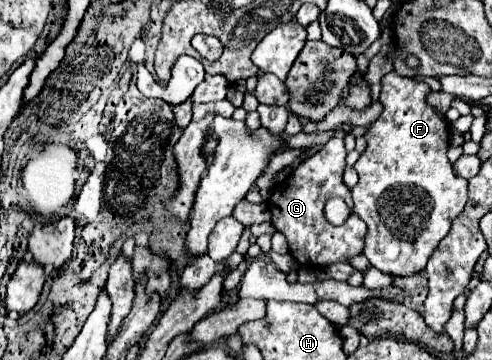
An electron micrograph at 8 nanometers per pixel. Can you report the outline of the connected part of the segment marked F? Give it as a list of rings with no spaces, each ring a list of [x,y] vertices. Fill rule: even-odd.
[[[389,72],[383,76],[381,80],[381,96],[379,96],[379,102],[383,104],[383,112],[381,116],[367,128],[367,134],[365,134],[365,140],[367,140],[367,148],[365,152],[359,156],[359,160],[355,162],[355,170],[359,174],[359,182],[357,186],[353,188],[353,212],[365,220],[369,232],[367,232],[367,238],[365,238],[365,256],[369,258],[369,262],[385,272],[385,274],[391,274],[391,276],[413,276],[413,274],[419,274],[425,270],[425,264],[429,260],[429,256],[433,254],[433,250],[437,248],[437,244],[449,234],[451,230],[451,222],[461,214],[465,202],[467,202],[467,180],[459,178],[455,172],[453,172],[453,164],[449,162],[447,158],[447,148],[449,148],[449,120],[445,118],[445,114],[441,114],[437,108],[433,108],[429,102],[427,102],[427,96],[431,94],[431,86],[423,84],[423,82],[415,82],[411,78],[403,78],[395,72]]]

